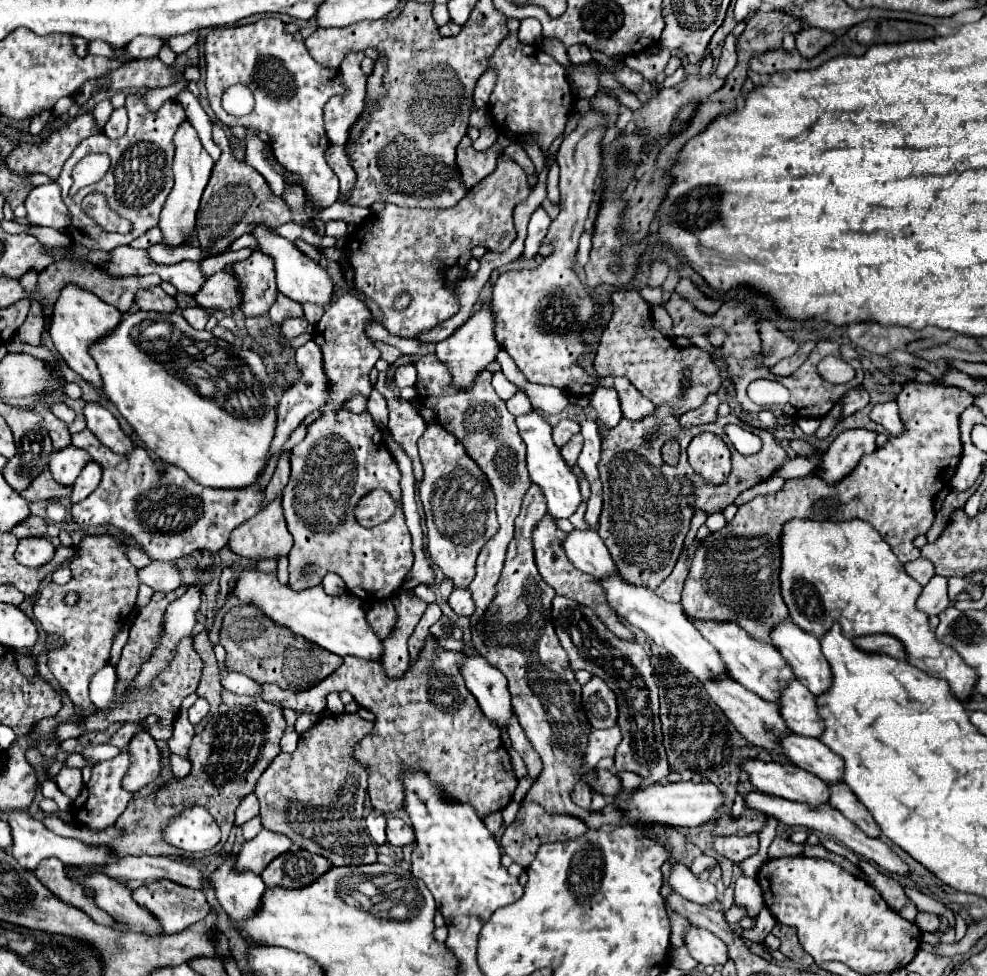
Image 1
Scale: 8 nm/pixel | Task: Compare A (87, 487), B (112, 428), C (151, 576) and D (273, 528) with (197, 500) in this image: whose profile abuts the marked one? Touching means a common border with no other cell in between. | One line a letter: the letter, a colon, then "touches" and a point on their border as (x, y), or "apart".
A: touches (98, 483)
B: touches (108, 447)
C: touches (163, 560)
D: touches (238, 525)

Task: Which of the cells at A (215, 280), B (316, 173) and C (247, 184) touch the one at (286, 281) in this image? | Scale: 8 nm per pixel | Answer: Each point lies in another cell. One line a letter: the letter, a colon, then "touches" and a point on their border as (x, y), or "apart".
A: apart
B: apart
C: touches (258, 225)

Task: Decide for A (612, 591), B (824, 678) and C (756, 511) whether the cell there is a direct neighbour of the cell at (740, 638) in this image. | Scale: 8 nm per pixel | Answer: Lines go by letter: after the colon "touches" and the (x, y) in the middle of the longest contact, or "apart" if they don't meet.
A: touches (713, 645)
B: touches (786, 660)
C: touches (739, 625)

